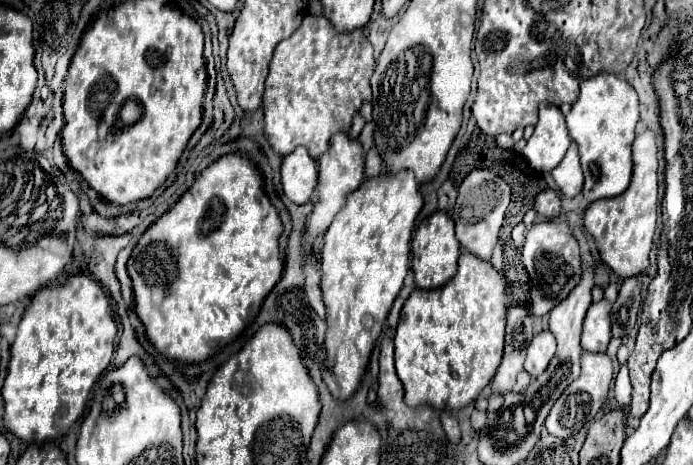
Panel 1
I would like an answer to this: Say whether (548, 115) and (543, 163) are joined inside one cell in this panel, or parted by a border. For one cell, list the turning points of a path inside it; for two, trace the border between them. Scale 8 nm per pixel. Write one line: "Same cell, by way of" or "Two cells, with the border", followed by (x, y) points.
Same cell, by way of (557, 147)

